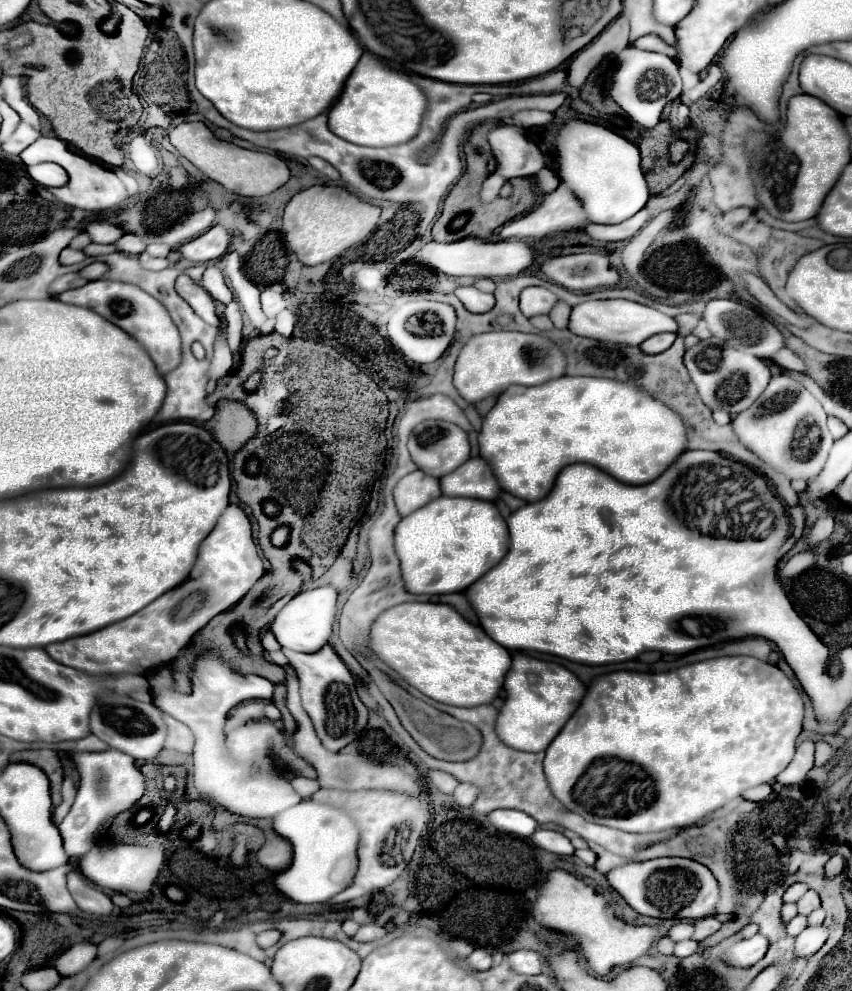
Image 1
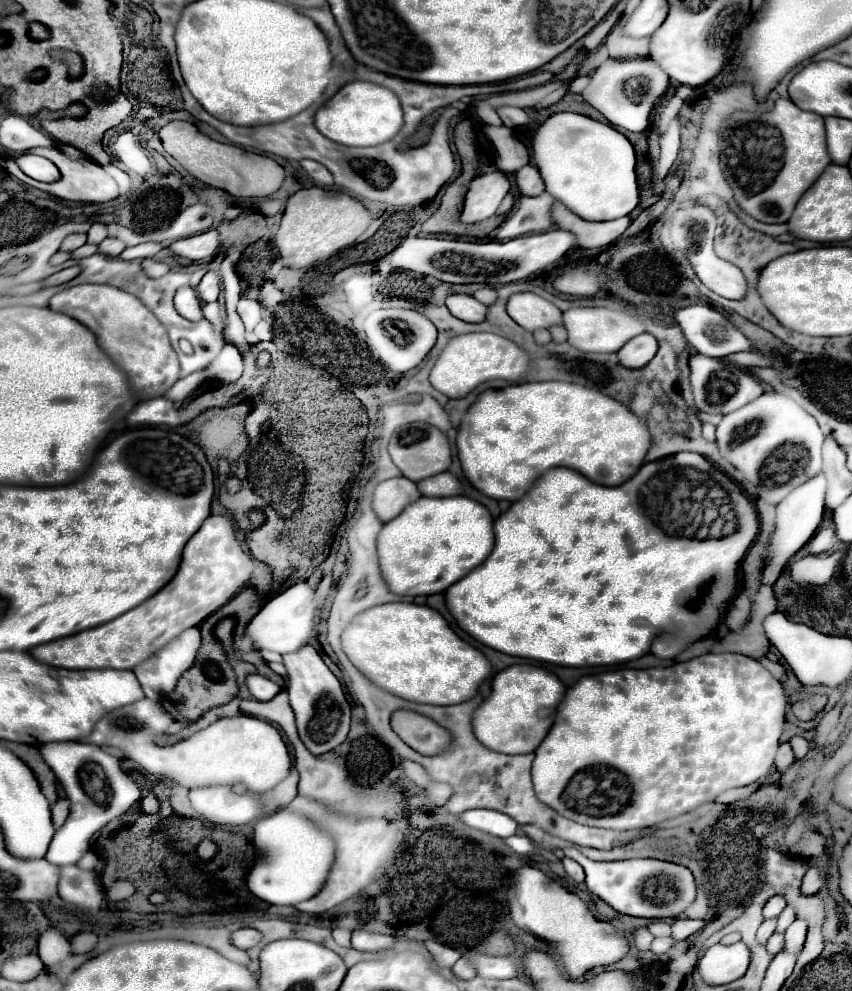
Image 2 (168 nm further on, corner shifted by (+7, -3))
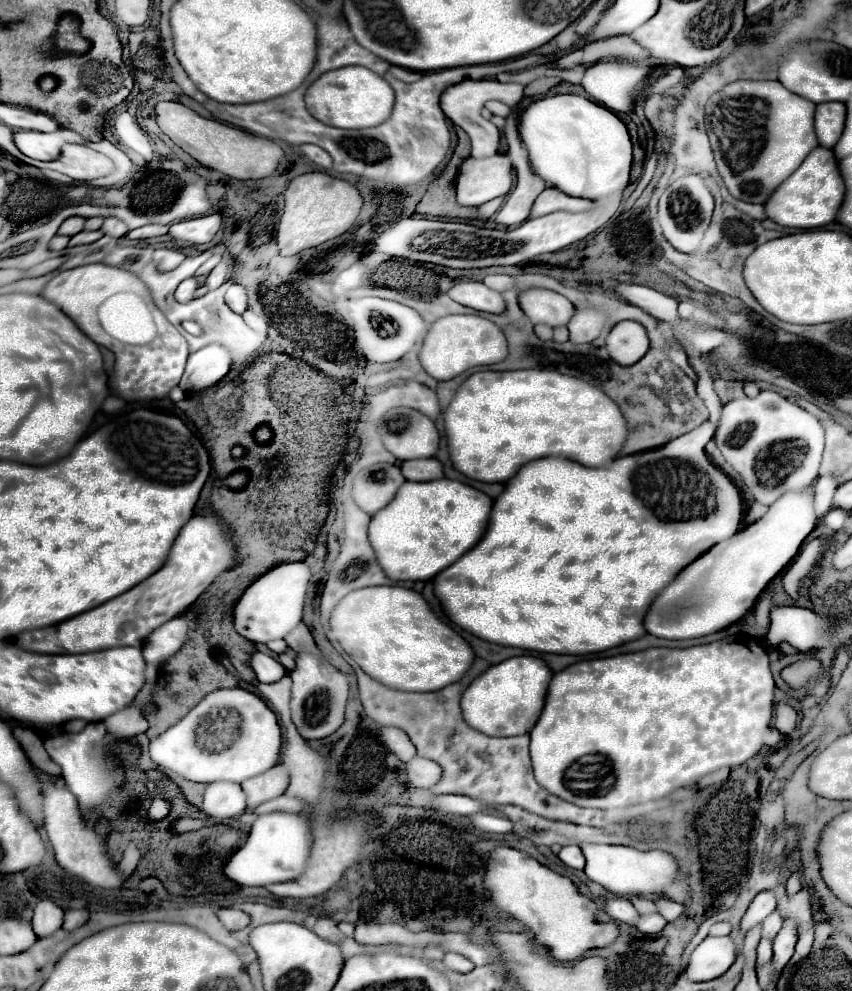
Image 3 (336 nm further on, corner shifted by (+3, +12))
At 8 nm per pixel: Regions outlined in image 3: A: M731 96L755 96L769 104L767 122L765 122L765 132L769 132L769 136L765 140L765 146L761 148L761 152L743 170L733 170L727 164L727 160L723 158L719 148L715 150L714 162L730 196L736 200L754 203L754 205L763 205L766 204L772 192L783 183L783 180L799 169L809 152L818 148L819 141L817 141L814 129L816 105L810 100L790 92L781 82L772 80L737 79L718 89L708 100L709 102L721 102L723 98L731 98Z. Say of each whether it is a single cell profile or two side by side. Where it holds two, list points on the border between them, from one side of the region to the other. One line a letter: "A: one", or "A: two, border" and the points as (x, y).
A: one

